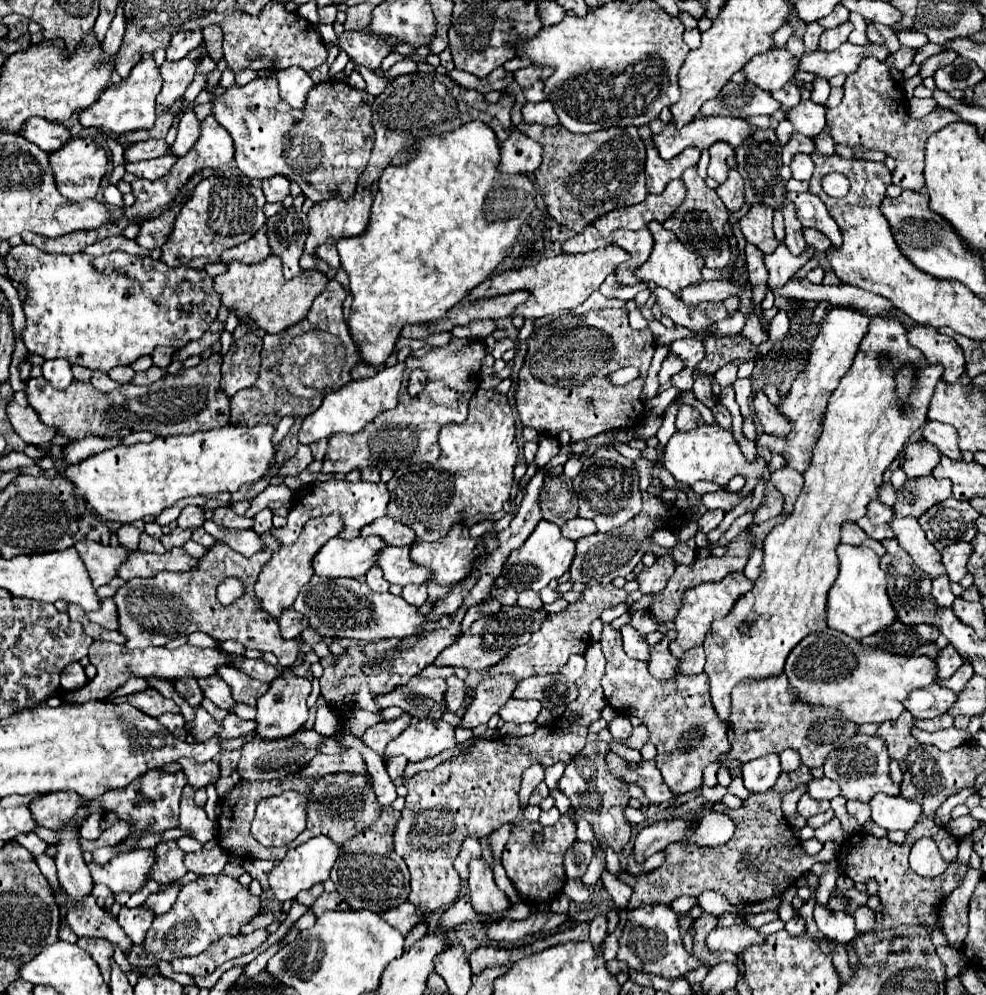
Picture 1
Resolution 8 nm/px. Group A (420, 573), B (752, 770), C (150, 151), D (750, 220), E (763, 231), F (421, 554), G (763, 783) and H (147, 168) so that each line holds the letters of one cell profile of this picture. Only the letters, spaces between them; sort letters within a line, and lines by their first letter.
A
B G
C
D E
F
H

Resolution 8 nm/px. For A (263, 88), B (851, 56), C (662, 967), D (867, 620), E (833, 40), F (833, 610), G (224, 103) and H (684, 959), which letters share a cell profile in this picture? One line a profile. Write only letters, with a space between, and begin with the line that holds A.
A G
B
C H
D F
E

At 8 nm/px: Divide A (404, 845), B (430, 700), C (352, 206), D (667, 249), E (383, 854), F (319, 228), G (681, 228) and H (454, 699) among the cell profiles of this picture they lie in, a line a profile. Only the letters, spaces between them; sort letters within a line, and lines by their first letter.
A
B
C F
D
E
G
H

